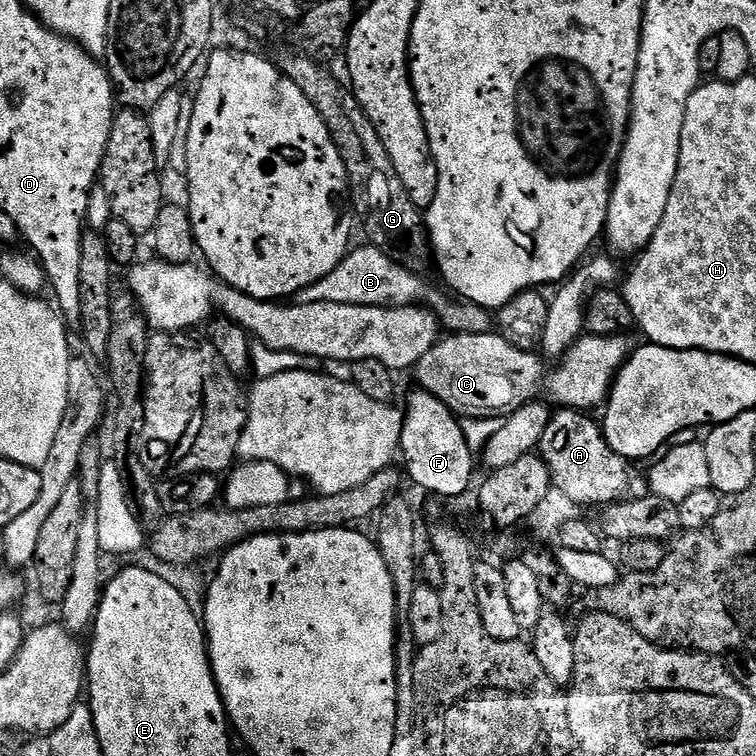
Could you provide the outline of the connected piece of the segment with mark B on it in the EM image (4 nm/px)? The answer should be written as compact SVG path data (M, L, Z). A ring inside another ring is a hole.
M365 246L353 247L348 255L318 282L306 286L298 297L301 304L314 302L334 302L342 306L378 306L379 308L402 308L405 306L427 305L435 312L437 321L445 333L478 334L489 331L490 312L487 308L479 308L467 300L443 296L440 292L428 292L428 284L423 275L411 272L402 267L394 258L386 255L381 248Z

